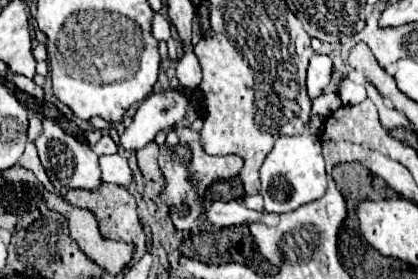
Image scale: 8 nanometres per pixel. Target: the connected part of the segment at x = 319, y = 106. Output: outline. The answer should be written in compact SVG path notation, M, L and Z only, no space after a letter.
M328 91L328 93L322 93L318 99L314 99L312 101L312 117L316 117L316 115L320 115L320 117L328 117L332 111L336 111L336 107L340 107L342 105L342 101L340 101L340 97L336 95L336 93L332 93L332 91Z

